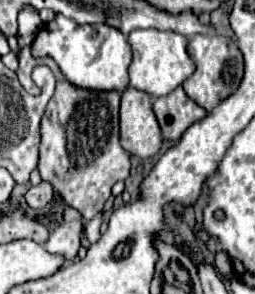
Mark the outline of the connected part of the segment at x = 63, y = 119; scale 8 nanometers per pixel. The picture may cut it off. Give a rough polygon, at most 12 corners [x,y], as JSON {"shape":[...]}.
{"shape":[[56,76],[40,130],[40,176],[84,220],[130,174],[120,94],[74,88]]}

